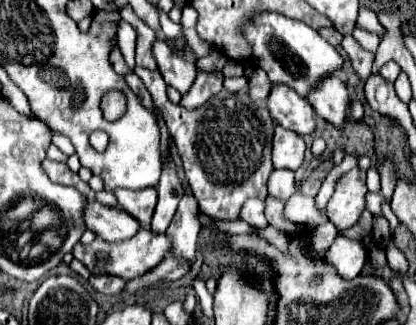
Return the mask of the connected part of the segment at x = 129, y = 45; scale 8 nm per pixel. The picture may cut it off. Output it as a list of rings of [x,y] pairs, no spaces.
[[[124,20],[118,22],[118,46],[120,46],[120,50],[122,50],[123,58],[128,67],[134,71],[136,66],[136,30],[134,30],[128,22],[124,22]]]

